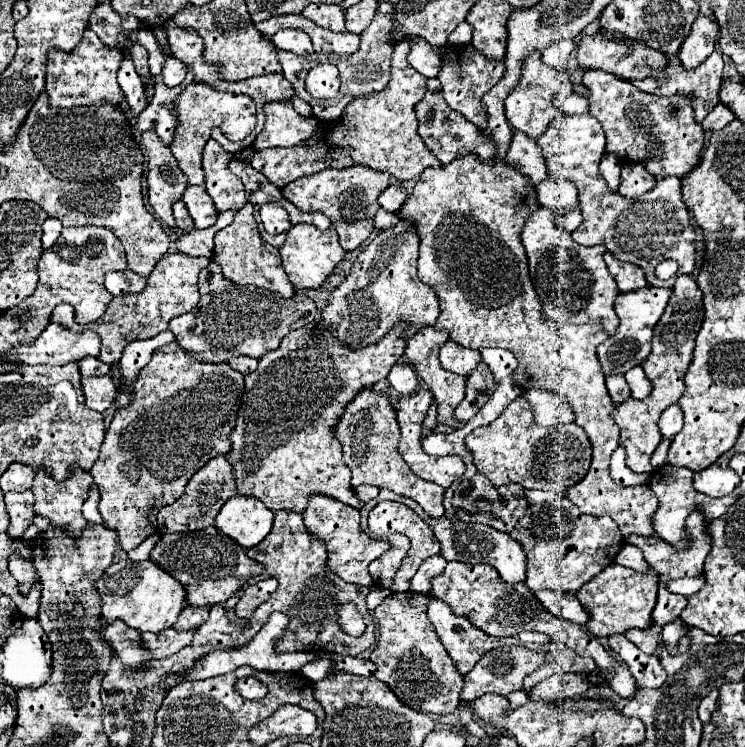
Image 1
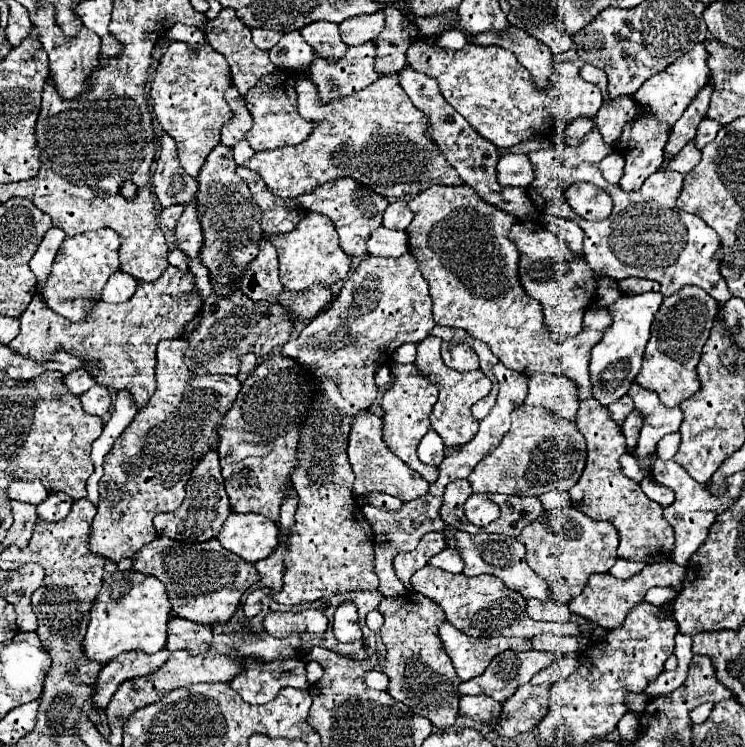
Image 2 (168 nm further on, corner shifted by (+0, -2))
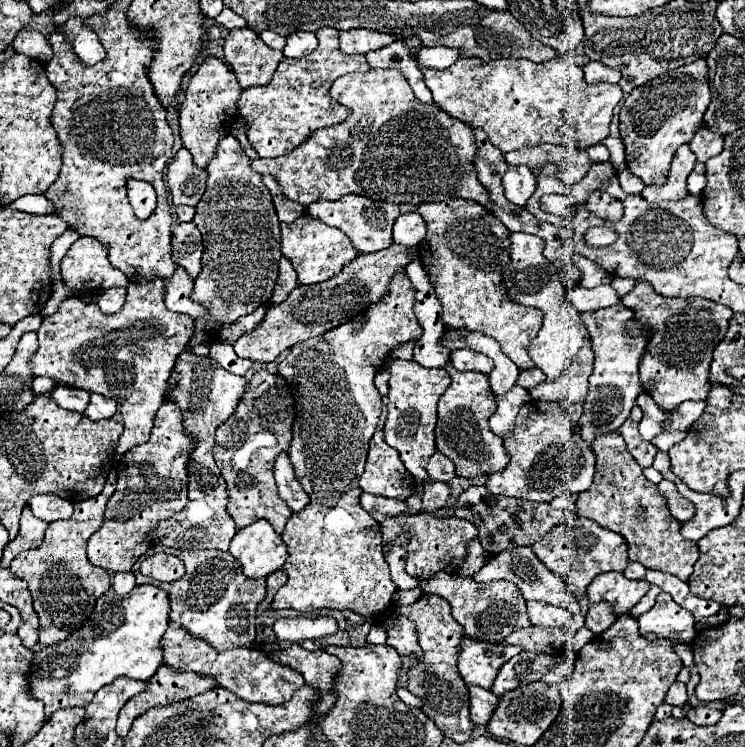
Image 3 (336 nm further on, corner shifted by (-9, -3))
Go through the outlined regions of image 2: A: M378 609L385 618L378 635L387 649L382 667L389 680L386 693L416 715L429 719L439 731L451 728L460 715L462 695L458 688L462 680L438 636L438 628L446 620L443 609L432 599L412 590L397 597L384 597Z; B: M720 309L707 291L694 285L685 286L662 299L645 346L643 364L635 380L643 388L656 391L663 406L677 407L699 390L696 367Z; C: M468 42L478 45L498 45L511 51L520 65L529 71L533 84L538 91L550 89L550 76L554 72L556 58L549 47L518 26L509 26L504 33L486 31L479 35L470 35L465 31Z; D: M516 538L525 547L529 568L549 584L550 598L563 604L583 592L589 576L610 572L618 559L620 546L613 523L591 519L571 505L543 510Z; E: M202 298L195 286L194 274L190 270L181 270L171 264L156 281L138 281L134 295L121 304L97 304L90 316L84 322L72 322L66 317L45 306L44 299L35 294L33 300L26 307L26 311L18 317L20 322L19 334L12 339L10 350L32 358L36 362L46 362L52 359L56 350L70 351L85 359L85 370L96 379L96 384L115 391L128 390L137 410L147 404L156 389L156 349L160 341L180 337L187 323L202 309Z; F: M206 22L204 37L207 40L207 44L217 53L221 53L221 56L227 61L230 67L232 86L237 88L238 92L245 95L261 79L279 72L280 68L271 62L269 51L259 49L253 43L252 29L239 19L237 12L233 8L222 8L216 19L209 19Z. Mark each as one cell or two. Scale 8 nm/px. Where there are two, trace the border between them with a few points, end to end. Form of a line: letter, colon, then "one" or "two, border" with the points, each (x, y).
A: one
B: one
C: one
D: one
E: one
F: one

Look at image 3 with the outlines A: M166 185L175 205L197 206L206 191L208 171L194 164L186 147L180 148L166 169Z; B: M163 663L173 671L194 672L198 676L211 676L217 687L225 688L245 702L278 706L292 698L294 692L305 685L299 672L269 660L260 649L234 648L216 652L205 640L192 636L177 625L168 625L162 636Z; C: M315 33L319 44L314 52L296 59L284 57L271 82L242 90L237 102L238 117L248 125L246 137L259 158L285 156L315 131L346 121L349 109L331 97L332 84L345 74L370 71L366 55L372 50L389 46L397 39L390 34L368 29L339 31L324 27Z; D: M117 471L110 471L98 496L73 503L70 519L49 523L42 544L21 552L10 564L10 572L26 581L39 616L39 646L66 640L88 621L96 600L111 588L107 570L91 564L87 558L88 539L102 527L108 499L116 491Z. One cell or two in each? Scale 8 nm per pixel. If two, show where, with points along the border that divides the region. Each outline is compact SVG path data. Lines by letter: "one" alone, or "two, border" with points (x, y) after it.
A: one
B: one
C: two, border (339, 31), (338, 47), (342, 51), (349, 55), (363, 54), (365, 56)
D: one

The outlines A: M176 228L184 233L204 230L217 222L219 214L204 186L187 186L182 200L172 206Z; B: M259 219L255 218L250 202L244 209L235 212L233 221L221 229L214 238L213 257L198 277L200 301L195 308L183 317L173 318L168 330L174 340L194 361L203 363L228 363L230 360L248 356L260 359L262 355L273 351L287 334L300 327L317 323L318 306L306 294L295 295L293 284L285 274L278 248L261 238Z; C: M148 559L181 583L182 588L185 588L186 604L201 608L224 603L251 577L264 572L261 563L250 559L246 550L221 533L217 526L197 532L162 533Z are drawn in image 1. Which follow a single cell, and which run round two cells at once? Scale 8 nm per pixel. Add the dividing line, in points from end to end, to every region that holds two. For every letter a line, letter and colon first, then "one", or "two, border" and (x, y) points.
A: two, border (182, 200), (188, 214), (194, 228)
B: two, border (212, 260), (218, 264), (221, 272), (234, 282), (264, 288), (284, 298), (294, 293)
C: one

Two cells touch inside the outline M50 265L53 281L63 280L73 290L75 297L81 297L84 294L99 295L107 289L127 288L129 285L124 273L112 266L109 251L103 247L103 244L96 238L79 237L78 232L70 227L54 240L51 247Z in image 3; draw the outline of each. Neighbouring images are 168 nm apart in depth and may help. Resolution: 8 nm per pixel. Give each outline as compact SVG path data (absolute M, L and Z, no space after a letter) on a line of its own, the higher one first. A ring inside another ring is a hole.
M68 227L62 235L58 236L58 238L54 240L51 247L50 258L53 281L58 282L59 280L62 280L60 274L60 261L62 260L62 258L64 258L64 255L66 255L68 249L72 247L72 244L74 244L74 242L77 242L78 239L78 232Z
M89 236L79 237L77 242L72 244L64 258L60 261L60 274L63 282L73 290L75 297L84 294L101 294L102 291L113 287L127 288L129 281L124 273L114 268L111 263L109 251L96 238Z

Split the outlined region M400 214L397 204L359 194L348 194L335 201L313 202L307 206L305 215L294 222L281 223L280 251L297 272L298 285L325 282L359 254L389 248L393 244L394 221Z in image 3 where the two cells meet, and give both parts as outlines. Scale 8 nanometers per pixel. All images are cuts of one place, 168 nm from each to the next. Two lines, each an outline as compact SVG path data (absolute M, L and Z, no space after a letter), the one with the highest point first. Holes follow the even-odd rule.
M348 194L339 200L320 200L307 206L306 213L320 220L323 224L328 224L332 228L341 230L350 238L356 252L359 254L369 254L385 250L393 244L393 225L396 218L401 214L397 204L382 200L372 200L364 195Z
M305 213L299 216L294 222L281 223L281 254L292 263L297 272L298 285L312 285L318 282L325 282L340 270L350 260L354 260L358 255L350 238L337 228L332 228L328 224L323 224L320 220Z

